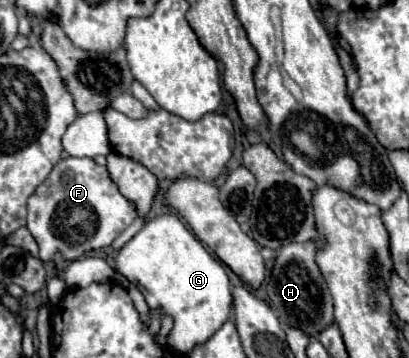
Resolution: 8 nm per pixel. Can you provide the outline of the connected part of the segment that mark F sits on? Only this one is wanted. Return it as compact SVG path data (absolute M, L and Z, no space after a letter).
M87 157L61 159L43 185L29 197L27 209L27 229L39 245L43 263L53 261L55 253L61 253L65 261L75 261L87 251L105 249L137 217L133 205L109 179L107 169Z

